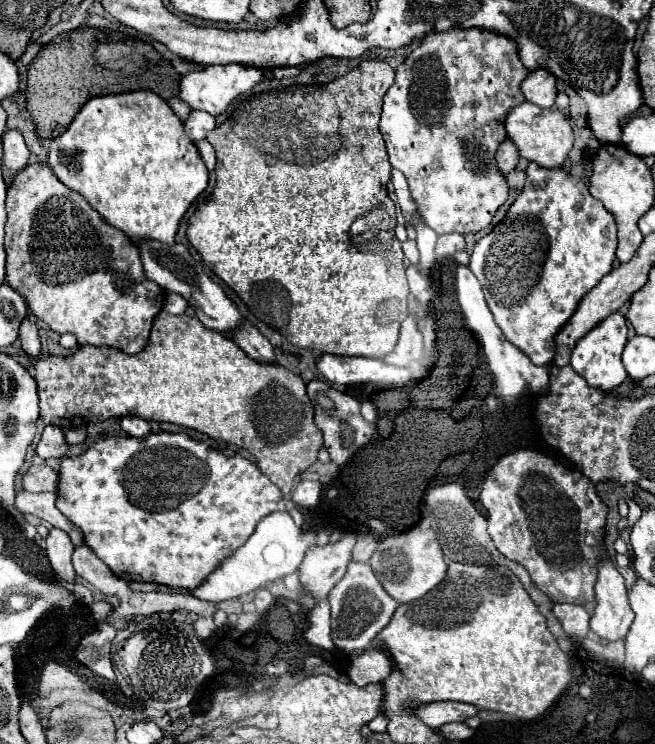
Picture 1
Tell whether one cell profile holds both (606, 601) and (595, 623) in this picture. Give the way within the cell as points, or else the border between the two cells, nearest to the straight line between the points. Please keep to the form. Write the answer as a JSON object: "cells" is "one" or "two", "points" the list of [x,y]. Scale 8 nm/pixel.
{"cells":"one","points":[[600,613]]}

